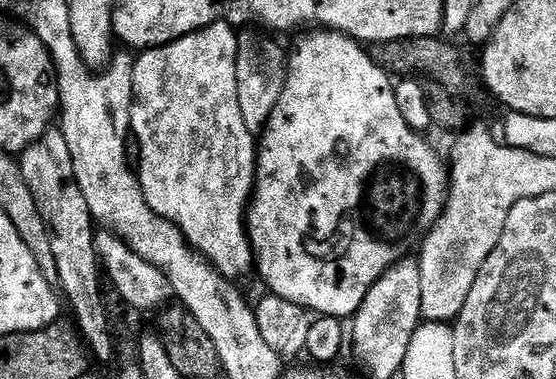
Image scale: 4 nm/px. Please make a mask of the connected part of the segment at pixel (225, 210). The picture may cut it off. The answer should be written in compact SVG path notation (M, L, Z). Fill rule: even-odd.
M213 22L210 26L204 26L201 30L197 30L194 34L183 36L179 40L169 42L165 46L157 46L153 50L147 50L136 55L133 63L133 107L131 108L131 134L135 139L135 146L141 149L141 170L139 166L139 177L141 180L141 191L147 200L147 204L152 210L160 216L163 220L170 222L172 226L177 227L177 231L185 237L186 242L201 258L205 260L222 278L228 280L237 280L241 278L248 270L252 271L255 266L255 259L253 256L253 245L249 242L249 232L247 229L247 211L251 205L255 183L257 181L257 152L259 149L258 143L255 141L255 135L247 128L247 124L243 124L243 112L239 109L239 88L235 80L235 60L237 59L237 35L238 31L230 26L228 22Z

